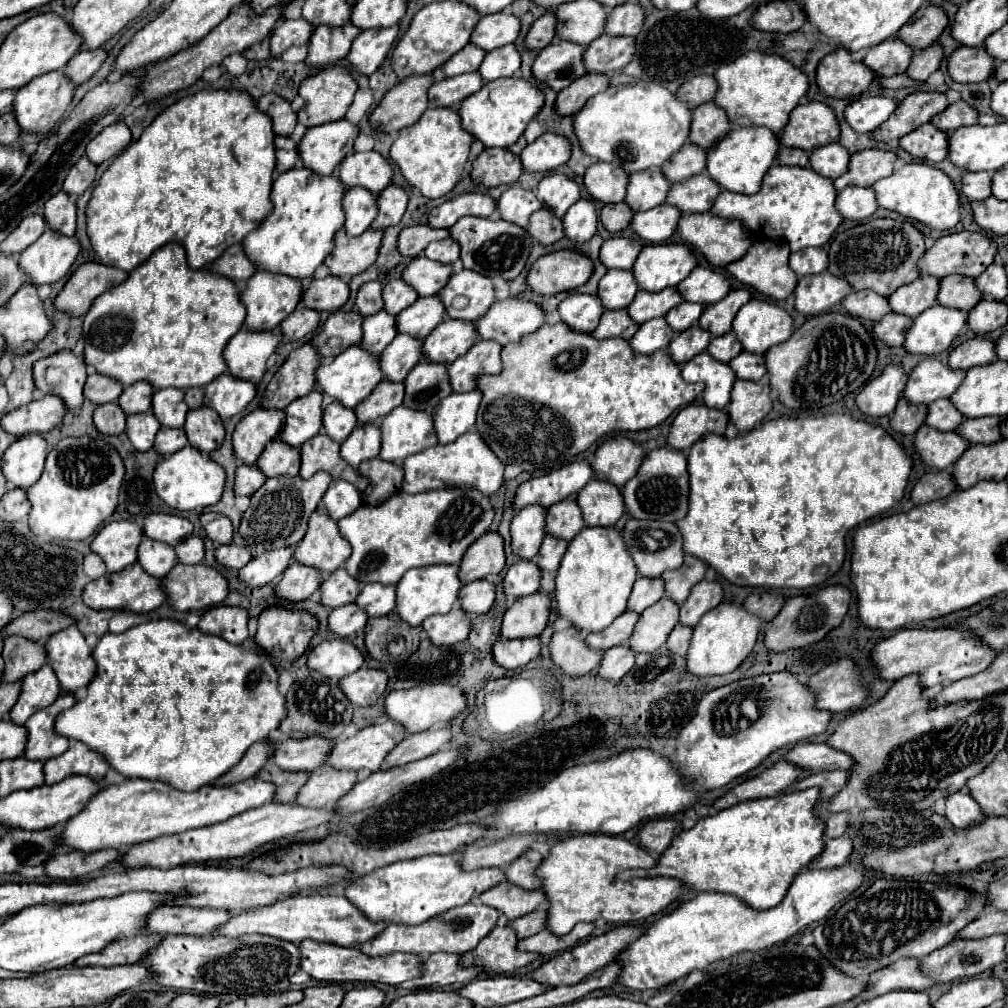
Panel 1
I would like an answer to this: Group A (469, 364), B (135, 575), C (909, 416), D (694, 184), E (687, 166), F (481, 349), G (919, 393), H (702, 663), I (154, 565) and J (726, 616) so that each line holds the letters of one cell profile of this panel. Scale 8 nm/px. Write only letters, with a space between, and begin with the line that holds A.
A F
B
C
D
E
G
H J
I

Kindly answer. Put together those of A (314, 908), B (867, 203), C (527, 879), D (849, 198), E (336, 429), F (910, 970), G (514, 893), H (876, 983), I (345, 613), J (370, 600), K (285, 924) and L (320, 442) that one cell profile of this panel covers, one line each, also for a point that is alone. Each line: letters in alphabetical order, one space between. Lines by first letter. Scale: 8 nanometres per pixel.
A K
B D
C
E
F H
G
I
J
L

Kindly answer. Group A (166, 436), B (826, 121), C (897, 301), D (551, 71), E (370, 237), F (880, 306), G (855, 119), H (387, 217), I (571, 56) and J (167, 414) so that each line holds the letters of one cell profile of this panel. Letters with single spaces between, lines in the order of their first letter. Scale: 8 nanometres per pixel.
A
B
C
D I
E
F
G
H
J

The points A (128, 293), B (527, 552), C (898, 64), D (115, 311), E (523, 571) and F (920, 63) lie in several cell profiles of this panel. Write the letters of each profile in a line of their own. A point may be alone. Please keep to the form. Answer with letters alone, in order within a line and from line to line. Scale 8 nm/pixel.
A D
B
C
E
F

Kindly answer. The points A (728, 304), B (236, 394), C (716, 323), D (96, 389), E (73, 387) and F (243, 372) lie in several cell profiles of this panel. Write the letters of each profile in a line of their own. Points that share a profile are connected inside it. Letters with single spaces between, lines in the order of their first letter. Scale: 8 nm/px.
A C
B
D
E
F

